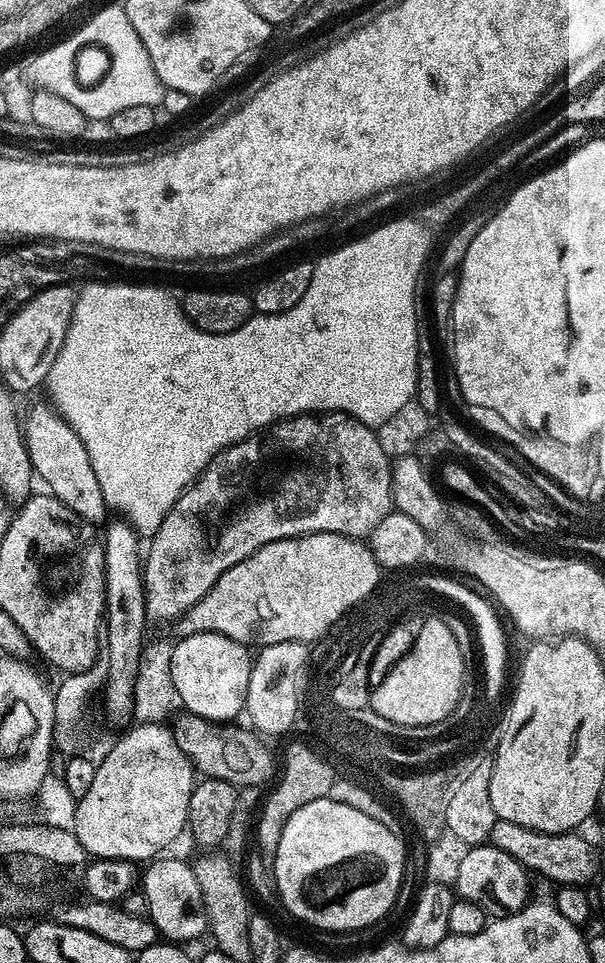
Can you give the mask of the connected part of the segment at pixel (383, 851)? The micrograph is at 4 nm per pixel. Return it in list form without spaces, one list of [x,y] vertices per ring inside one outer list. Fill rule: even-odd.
[[[326,799],[306,802],[290,815],[274,858],[273,874],[283,911],[328,932],[356,932],[378,923],[391,910],[404,880],[404,844],[396,835],[354,806]]]

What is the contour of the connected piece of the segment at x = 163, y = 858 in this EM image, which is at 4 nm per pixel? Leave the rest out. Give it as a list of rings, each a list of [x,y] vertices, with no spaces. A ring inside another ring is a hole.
[[[164,854],[153,859],[143,870],[138,880],[139,891],[144,893],[147,917],[152,921],[157,933],[165,941],[177,945],[187,945],[187,940],[196,940],[199,936],[209,935],[209,923],[206,902],[203,900],[202,886],[191,863],[179,860],[173,854]]]

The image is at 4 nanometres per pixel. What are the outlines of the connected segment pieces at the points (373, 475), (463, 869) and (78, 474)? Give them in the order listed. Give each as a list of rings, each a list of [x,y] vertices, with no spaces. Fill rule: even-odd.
[[[363,424],[360,428],[348,428],[348,430],[342,428],[336,438],[336,442],[348,442],[340,446],[340,448],[344,446],[348,448],[338,452],[338,454],[348,454],[348,462],[344,466],[348,478],[342,476],[342,480],[204,480],[199,476],[177,498],[174,506],[170,506],[170,514],[162,518],[162,526],[158,526],[158,530],[147,541],[142,571],[149,621],[179,620],[208,593],[210,586],[214,586],[214,582],[218,582],[222,574],[226,574],[226,570],[230,570],[230,566],[238,566],[238,562],[250,558],[254,550],[270,542],[296,536],[309,536],[319,532],[364,538],[376,531],[379,523],[394,508],[392,471],[389,457],[384,455],[379,440],[368,442],[368,436],[364,436],[367,429],[367,424]]]
[[[485,842],[469,847],[468,853],[462,858],[454,883],[454,892],[459,899],[474,902],[485,912],[497,917],[509,912],[521,912],[524,905],[529,903],[528,879],[528,869],[514,858],[510,858],[506,850],[498,850],[490,842]]]
[[[51,403],[32,404],[26,408],[26,415],[22,420],[24,441],[30,454],[33,473],[42,483],[49,488],[49,493],[54,495],[63,505],[70,507],[79,517],[91,524],[101,525],[108,507],[102,486],[94,474],[93,463],[86,452],[82,439],[59,415]]]

